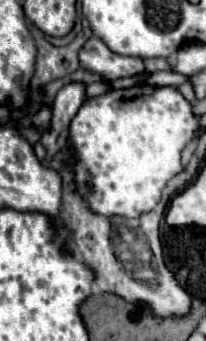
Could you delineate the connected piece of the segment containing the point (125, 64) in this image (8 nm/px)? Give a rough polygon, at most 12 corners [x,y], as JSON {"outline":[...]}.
{"outline":[[92,37],[80,49],[80,65],[106,81],[144,73],[138,57],[110,51]]}

